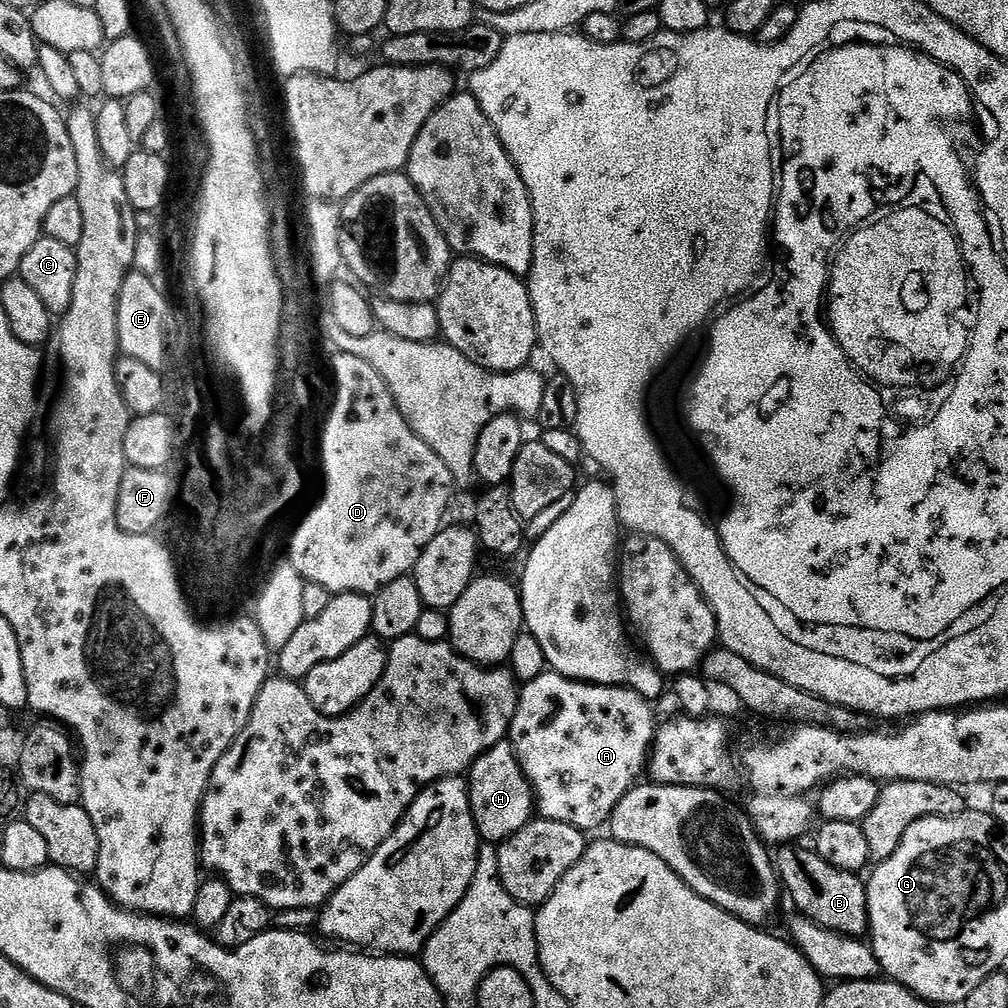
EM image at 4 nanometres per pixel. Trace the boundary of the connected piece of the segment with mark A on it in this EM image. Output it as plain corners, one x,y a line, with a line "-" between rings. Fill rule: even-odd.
551,670
542,673
538,678
527,681
519,689
516,701
516,713
512,725
508,728
507,739
512,745
514,754
526,774
532,787
532,795
536,797
536,812
545,820
566,822
566,826
574,826
578,831
588,834
591,828
600,828
612,819
612,811
622,802
622,798
645,775
648,758
652,751
652,741
656,738
658,719
652,713
653,705
629,688
615,688
613,684
586,684
583,680
571,680

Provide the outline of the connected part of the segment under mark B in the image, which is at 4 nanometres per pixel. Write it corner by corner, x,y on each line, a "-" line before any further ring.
795,843
777,847
774,852
776,875
783,891
792,895
801,917
829,928
843,936
863,937
868,930
868,889
865,881
855,872
830,866
811,847
796,848

